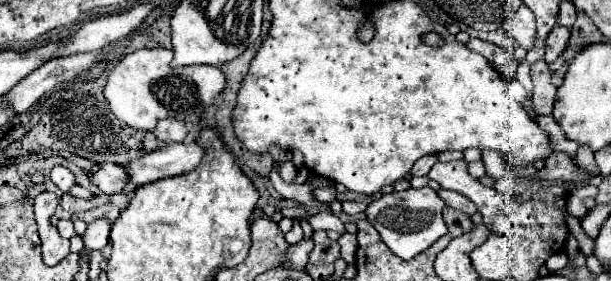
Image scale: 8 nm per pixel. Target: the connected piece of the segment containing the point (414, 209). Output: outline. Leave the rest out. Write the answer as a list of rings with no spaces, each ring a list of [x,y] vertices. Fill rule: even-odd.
[[[423,187],[423,189],[407,189],[407,191],[393,191],[389,195],[381,195],[377,201],[373,201],[367,207],[367,219],[369,223],[379,231],[381,241],[401,259],[411,259],[417,253],[425,251],[427,247],[431,247],[431,243],[435,243],[439,237],[443,237],[447,233],[447,227],[443,223],[443,211],[445,201],[437,195],[437,191],[433,191],[431,187]]]

